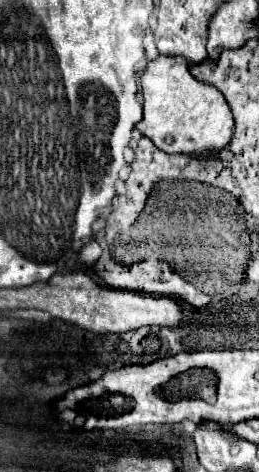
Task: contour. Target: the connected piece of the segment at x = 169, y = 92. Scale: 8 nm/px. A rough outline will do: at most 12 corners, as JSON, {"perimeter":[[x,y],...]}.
{"perimeter":[[184,58],[148,62],[136,130],[166,154],[230,144],[226,98]]}

